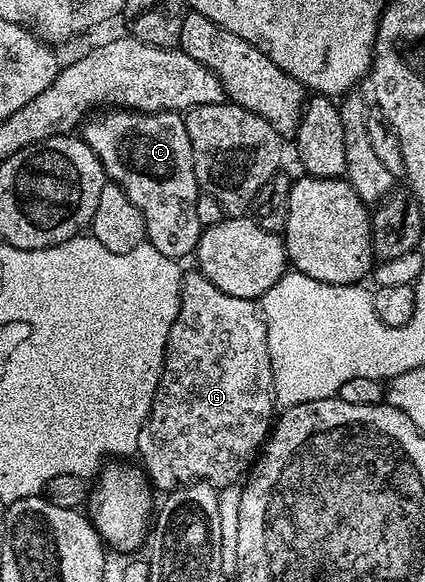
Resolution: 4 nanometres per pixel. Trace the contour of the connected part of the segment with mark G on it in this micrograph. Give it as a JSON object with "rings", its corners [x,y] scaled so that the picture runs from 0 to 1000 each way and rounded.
{"rings":[[[466,464],[445,474],[440,469],[424,483],[424,531],[386,596],[386,641],[367,665],[344,739],[325,746],[325,784],[339,789],[334,804],[355,837],[393,849],[454,828],[553,833],[619,771],[652,701],[614,524],[602,515],[532,507]]]}

